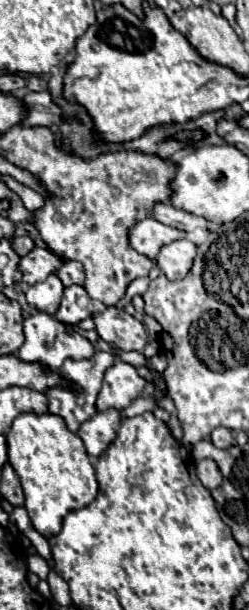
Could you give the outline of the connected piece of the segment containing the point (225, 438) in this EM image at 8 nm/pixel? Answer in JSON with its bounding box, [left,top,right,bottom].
[211,427,233,449]

